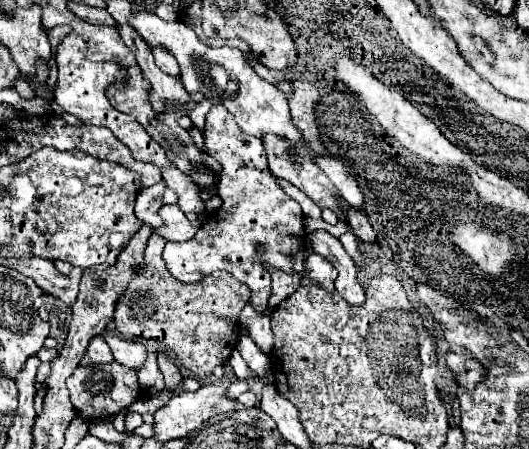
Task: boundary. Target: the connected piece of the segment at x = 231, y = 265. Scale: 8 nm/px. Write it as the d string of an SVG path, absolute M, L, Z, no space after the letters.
M222 104L212 106L206 116L204 144L208 154L224 168L218 182L218 196L224 204L202 222L202 228L188 242L166 242L166 268L180 282L196 282L216 270L226 270L250 288L250 306L262 314L266 312L270 296L270 272L264 260L278 270L294 272L294 262L304 254L306 246L304 214L298 202L286 196L274 182L262 140L244 134Z

